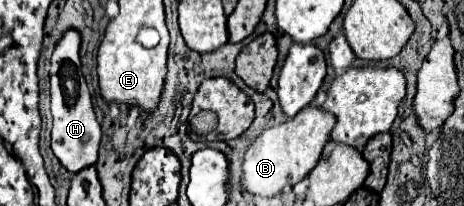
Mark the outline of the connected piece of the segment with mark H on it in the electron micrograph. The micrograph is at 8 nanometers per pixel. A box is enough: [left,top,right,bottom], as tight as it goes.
[50,30,100,174]

